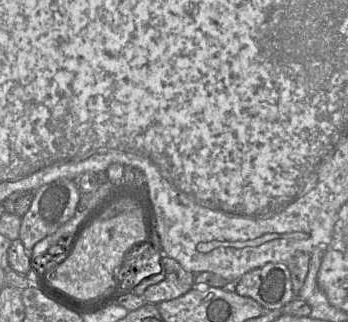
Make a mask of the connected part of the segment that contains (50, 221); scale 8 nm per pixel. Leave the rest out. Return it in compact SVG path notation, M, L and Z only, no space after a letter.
M60 178L42 185L33 193L28 211L21 216L19 239L31 260L31 252L37 242L52 234L74 214L81 192L75 180Z

